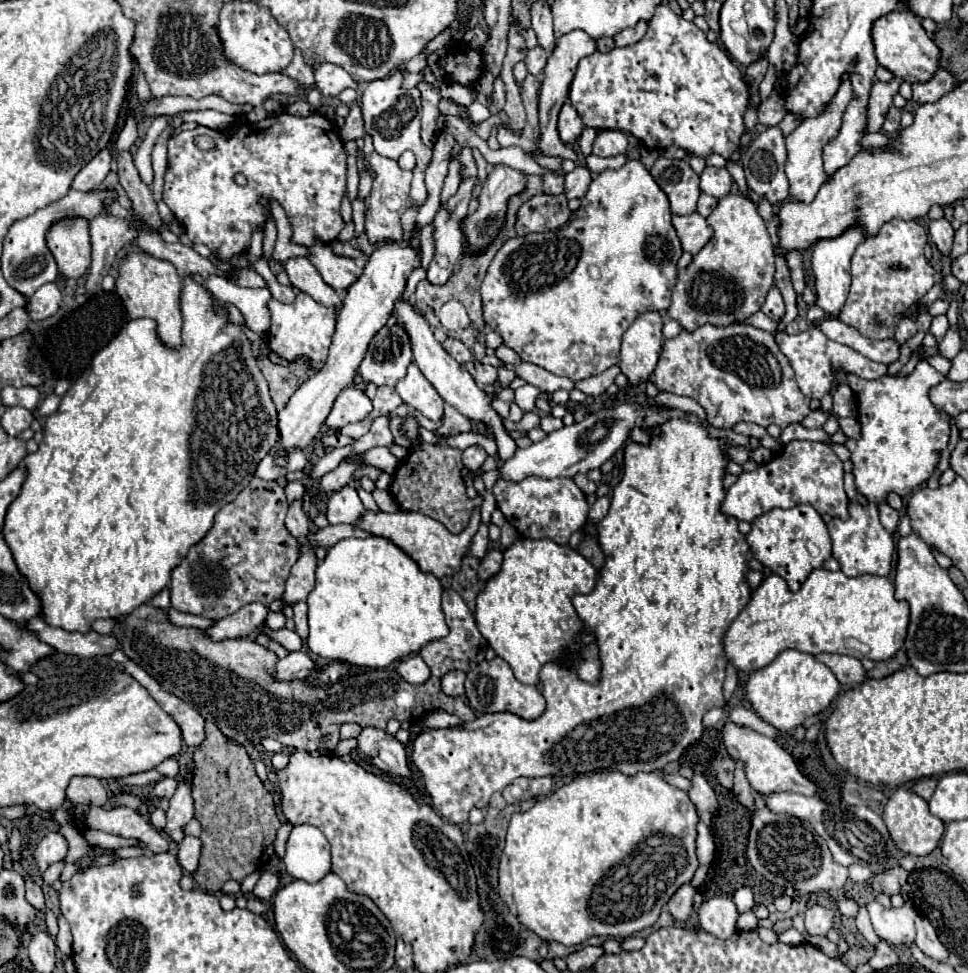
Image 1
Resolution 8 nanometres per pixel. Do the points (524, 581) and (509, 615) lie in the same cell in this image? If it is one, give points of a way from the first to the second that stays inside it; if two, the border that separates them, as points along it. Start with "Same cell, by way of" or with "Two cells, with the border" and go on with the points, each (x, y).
Same cell, by way of (510, 612)

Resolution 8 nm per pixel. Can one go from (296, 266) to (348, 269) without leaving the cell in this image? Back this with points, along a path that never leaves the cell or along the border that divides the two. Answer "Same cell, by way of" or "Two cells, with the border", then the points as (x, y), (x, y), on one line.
Two cells, with the border (307, 256), (307, 259), (309, 259), (311, 265), (315, 266), (323, 281), (340, 294)

